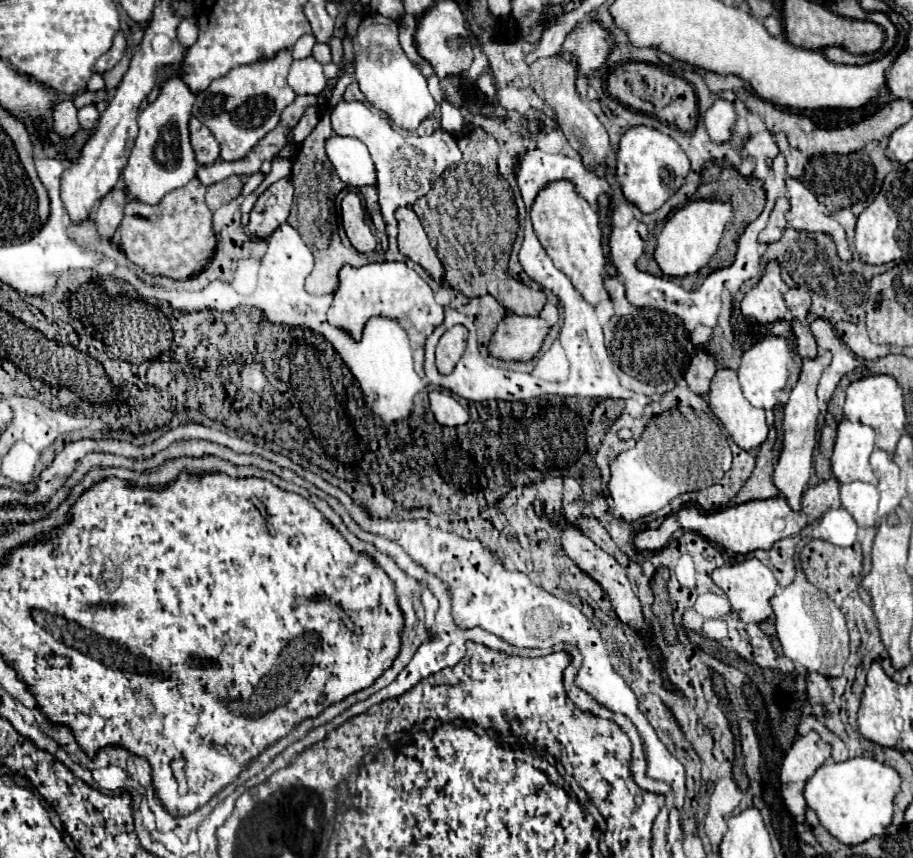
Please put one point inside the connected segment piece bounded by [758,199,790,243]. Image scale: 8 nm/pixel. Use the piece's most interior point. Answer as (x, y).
(777, 224)

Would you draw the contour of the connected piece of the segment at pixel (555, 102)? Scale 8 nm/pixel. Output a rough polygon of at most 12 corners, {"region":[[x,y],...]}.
{"region":[[556,57],[530,65],[534,93],[558,113],[588,167],[612,155],[608,133]]}

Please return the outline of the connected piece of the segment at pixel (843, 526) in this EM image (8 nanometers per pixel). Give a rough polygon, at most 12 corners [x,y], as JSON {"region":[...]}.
{"region":[[840,507],[812,525],[814,539],[852,547],[858,525]]}

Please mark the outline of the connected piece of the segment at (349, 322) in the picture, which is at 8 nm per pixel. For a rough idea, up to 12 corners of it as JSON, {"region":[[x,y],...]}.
{"region":[[406,263],[344,265],[328,323],[360,341],[368,319],[408,333],[418,375],[444,309]]}

